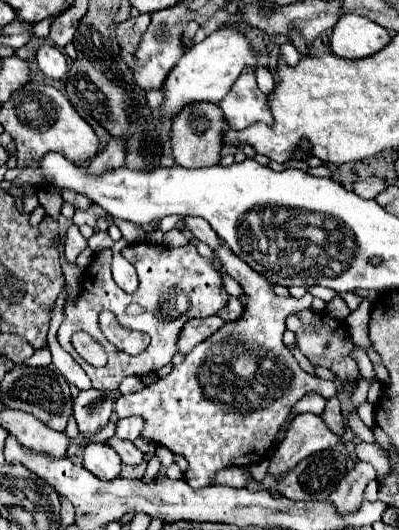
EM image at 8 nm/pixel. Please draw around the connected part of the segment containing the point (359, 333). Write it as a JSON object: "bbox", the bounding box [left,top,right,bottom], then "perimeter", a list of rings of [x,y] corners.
{"bbox":[346,298,380,362],"perimeter":[[[364,298],[364,300],[360,302],[358,310],[354,310],[354,312],[346,318],[346,324],[348,324],[348,328],[350,328],[350,334],[352,334],[354,344],[362,346],[362,348],[366,350],[368,358],[370,358],[372,362],[380,362],[380,356],[376,354],[376,350],[372,348],[372,344],[370,344],[370,340],[368,340],[370,306],[372,306],[372,304],[370,304],[370,300],[368,300],[368,298]]]}

